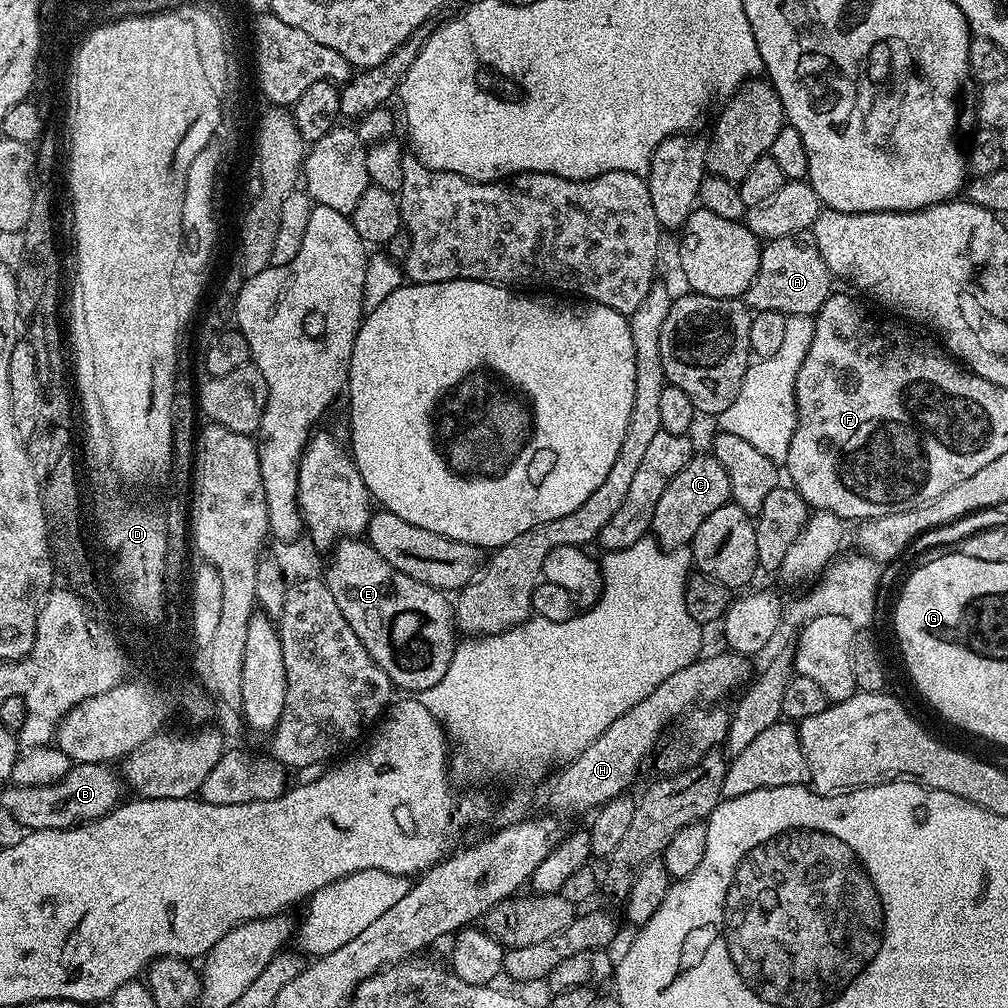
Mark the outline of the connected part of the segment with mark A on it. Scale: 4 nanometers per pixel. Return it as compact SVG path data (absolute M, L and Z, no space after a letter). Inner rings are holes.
M811 235L787 236L767 241L760 249L758 274L743 294L743 301L753 313L780 312L786 317L811 316L826 302L833 291L834 277Z

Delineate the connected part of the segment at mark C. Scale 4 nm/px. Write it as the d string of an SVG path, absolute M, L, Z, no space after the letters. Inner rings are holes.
M711 454L693 455L692 460L686 462L674 478L670 478L670 486L662 490L662 498L658 498L658 506L654 506L651 535L661 548L671 550L691 545L698 526L702 526L702 522L714 514L718 506L729 503L731 498L730 480L726 478L722 462Z

